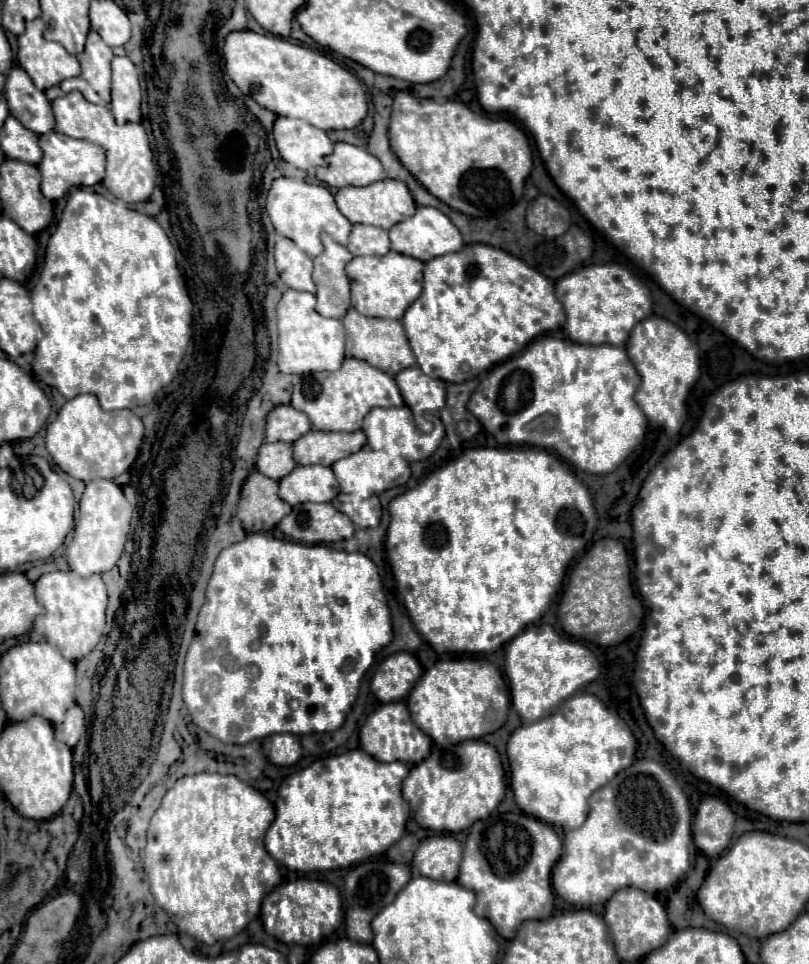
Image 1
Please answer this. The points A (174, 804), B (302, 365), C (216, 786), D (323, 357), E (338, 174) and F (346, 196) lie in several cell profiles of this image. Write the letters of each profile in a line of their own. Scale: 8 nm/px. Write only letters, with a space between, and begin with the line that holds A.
A C
B D
E
F

